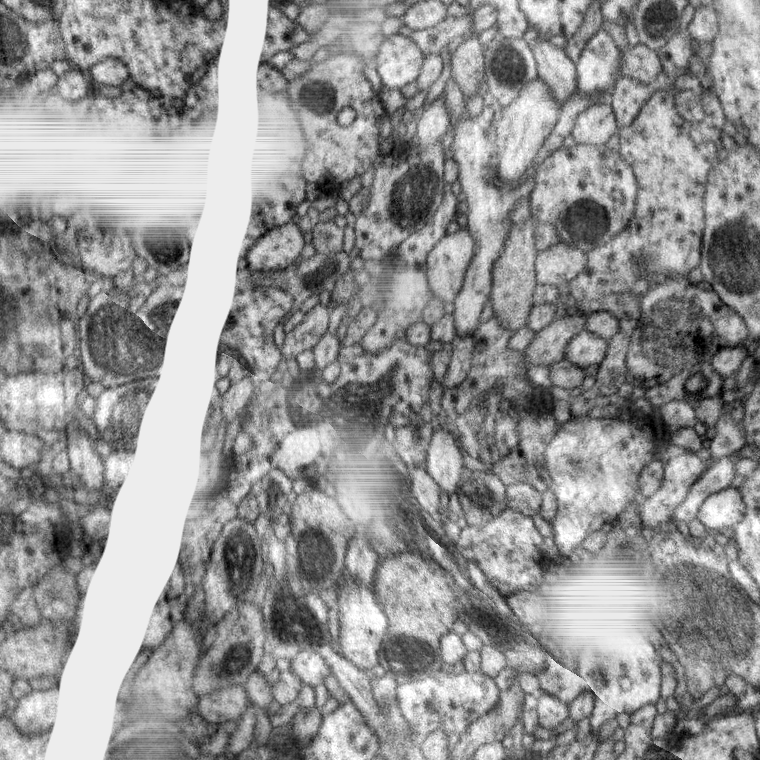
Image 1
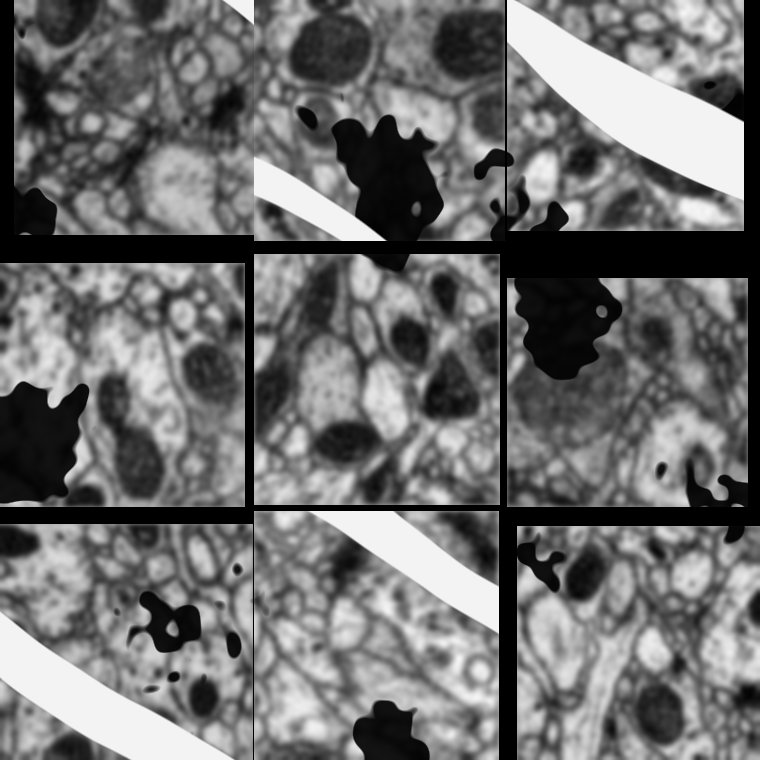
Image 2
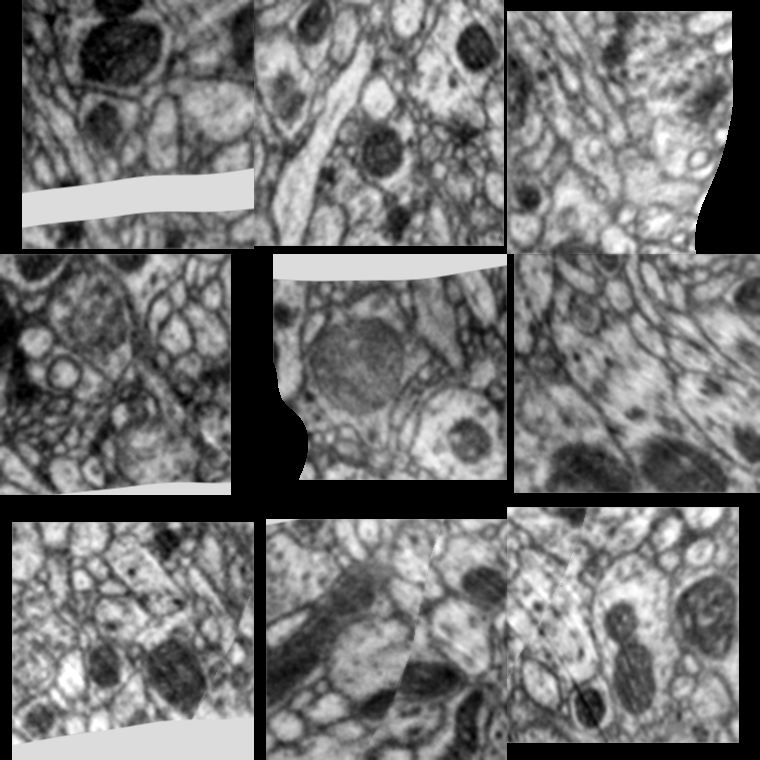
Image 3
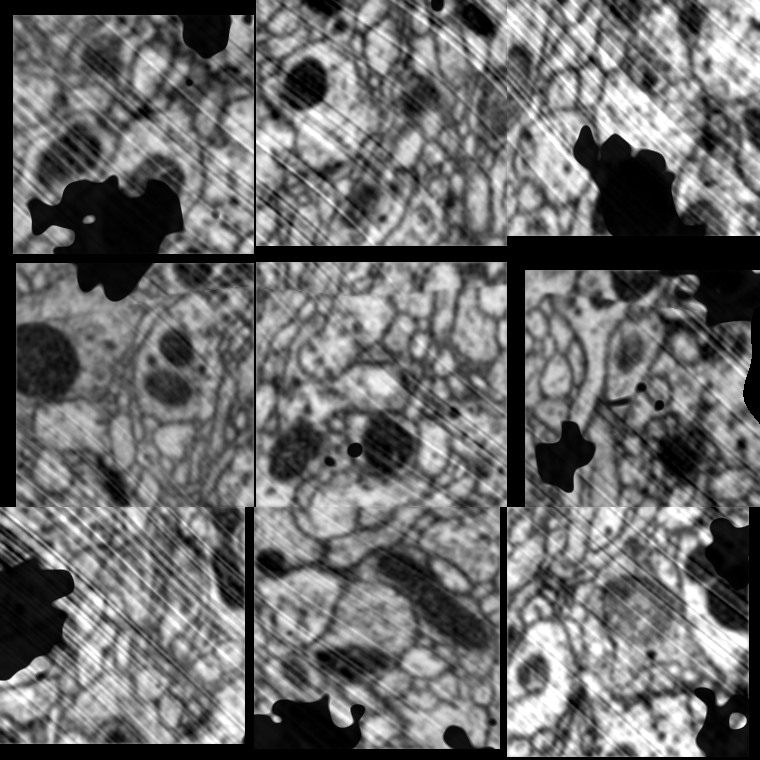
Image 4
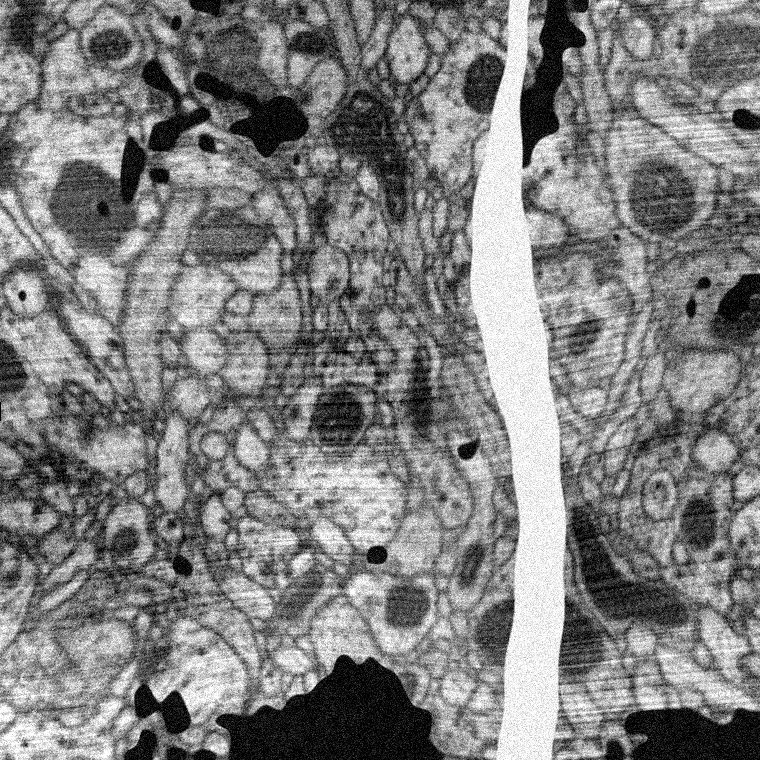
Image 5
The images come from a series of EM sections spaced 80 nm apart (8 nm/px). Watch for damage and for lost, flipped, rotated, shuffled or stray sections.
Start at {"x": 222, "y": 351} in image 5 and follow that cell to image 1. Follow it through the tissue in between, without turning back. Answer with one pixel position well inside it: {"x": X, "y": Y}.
{"x": 584, "y": 350}

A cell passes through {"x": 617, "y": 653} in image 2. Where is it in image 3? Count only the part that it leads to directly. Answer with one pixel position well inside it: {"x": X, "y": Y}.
{"x": 294, "y": 195}

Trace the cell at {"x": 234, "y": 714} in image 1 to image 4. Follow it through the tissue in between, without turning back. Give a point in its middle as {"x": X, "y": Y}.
{"x": 171, "y": 711}

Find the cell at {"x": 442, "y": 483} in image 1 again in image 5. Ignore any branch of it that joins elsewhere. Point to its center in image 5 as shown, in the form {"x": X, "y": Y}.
{"x": 299, "y": 413}

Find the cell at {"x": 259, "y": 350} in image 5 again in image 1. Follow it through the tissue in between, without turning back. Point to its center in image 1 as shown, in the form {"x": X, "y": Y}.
{"x": 547, "y": 346}

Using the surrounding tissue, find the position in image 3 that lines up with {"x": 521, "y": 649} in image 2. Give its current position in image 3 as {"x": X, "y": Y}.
{"x": 724, "y": 361}

